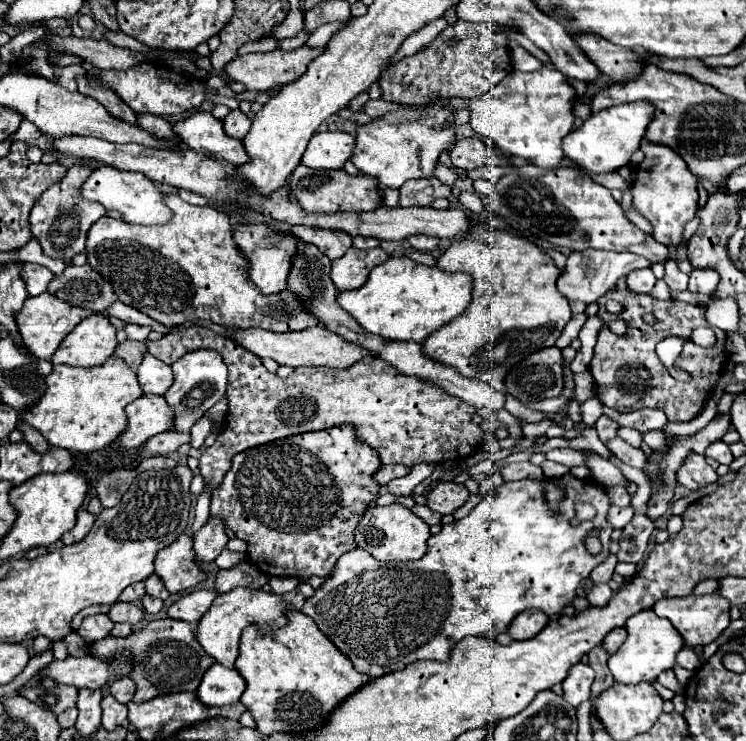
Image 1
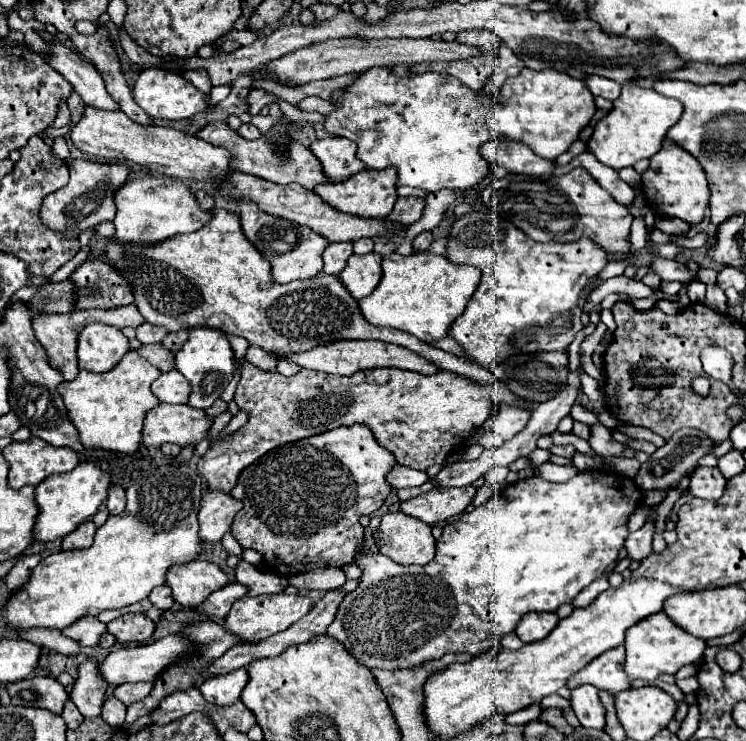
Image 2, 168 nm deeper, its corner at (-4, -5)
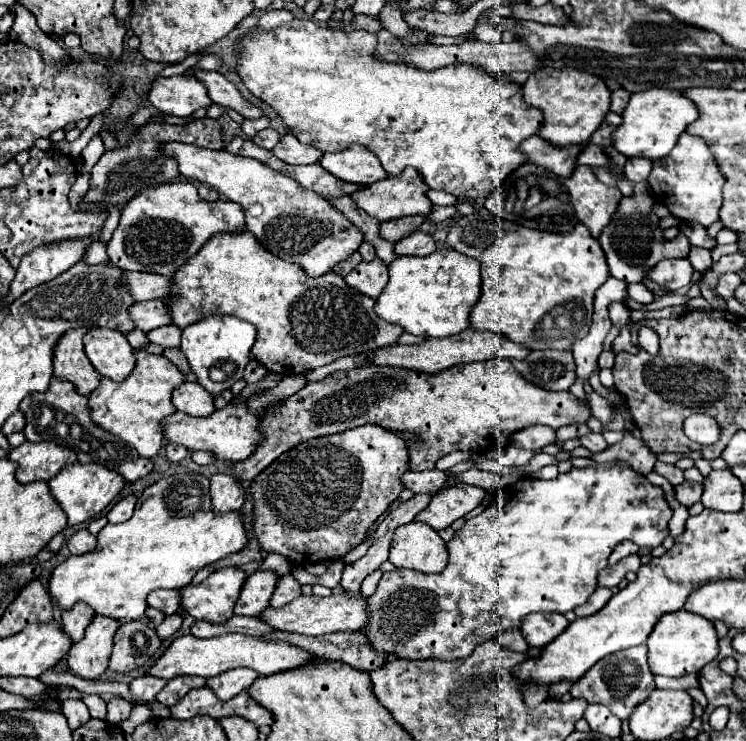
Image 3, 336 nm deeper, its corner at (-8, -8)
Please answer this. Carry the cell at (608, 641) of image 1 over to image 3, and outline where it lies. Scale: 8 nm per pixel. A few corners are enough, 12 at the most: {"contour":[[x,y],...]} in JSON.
{"contour":[[647,645],[603,657],[571,695],[627,721],[651,695]]}

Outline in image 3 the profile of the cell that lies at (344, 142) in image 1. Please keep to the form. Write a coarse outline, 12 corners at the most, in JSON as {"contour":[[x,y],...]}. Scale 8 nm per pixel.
{"contour":[[361,145],[325,153],[319,163],[337,179],[371,185],[387,179]]}

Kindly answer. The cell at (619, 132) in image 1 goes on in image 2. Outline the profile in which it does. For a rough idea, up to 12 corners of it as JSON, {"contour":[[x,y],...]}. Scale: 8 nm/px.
{"contour":[[625,84],[587,142],[613,170],[651,158],[683,106]]}

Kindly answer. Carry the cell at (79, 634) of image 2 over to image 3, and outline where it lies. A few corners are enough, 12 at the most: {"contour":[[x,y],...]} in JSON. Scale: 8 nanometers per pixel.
{"contour":[[77,603],[61,613],[63,629],[73,643],[83,639],[95,611]]}

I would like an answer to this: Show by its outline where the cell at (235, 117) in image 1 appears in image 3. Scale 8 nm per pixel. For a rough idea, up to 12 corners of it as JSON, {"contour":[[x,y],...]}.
{"contour":[[275,129],[259,131],[253,143],[263,149],[273,149],[281,135]]}

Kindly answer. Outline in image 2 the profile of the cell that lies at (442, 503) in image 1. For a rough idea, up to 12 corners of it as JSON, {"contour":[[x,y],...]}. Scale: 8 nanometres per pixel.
{"contour":[[435,488],[401,504],[427,524],[461,514],[475,488]]}

